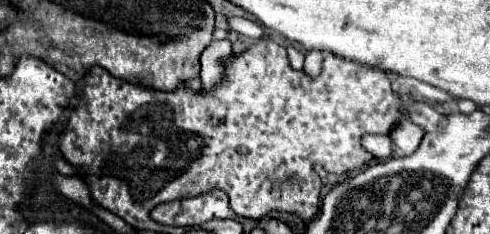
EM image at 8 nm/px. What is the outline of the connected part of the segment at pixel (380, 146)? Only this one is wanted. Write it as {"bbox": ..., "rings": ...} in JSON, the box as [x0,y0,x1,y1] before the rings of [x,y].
{"bbox":[362,135,392,159],"rings":[[[364,135],[362,137],[362,147],[366,147],[378,159],[388,159],[390,153],[392,153],[388,135]]]}

